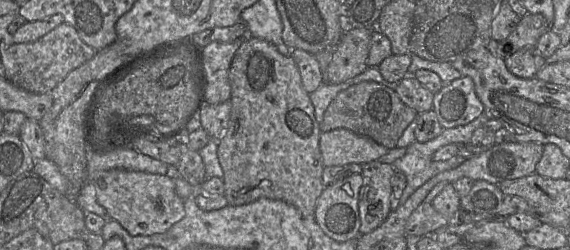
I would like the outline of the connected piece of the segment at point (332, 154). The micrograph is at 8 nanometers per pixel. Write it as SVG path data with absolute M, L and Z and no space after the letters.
M344 128L321 133L319 148L324 166L365 164L377 161L389 151L374 140Z

